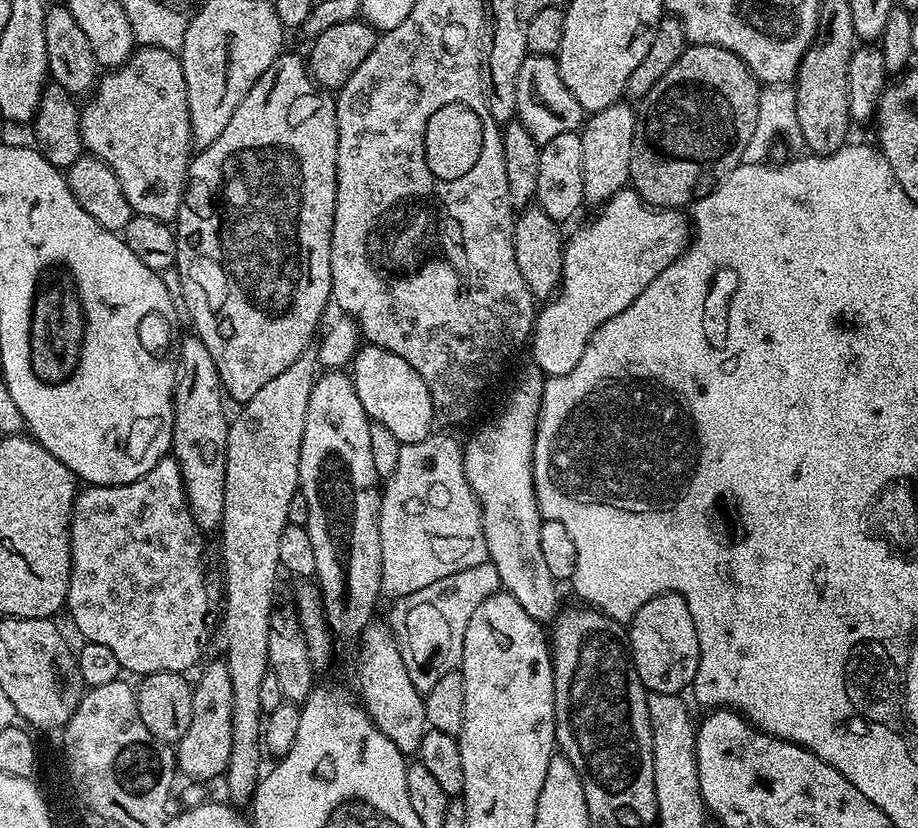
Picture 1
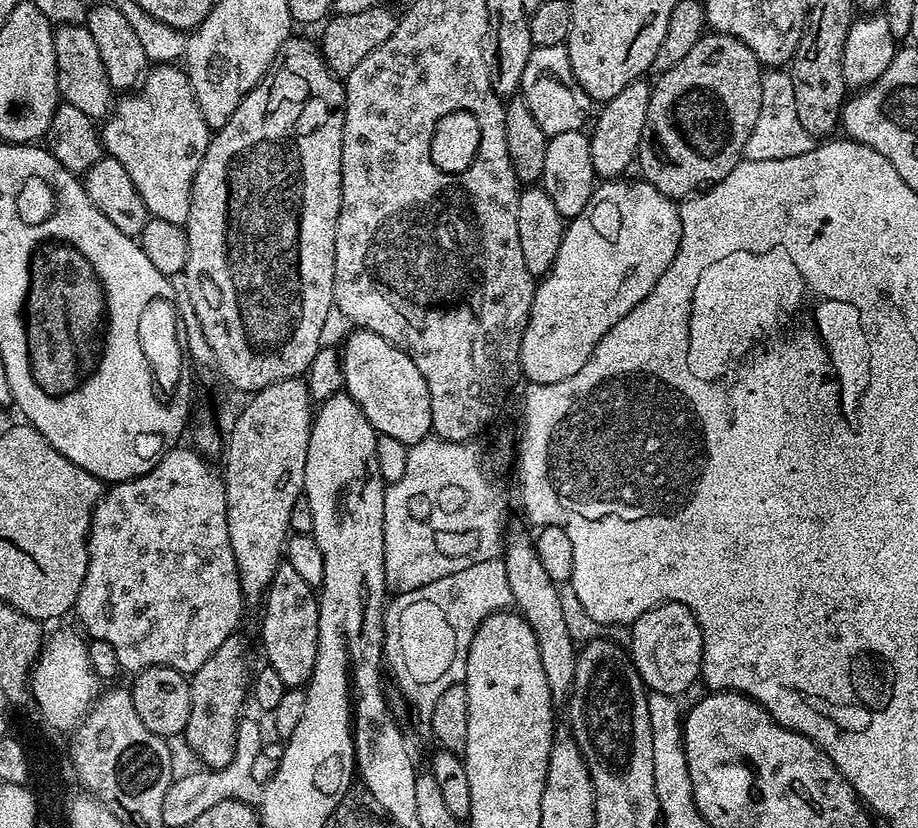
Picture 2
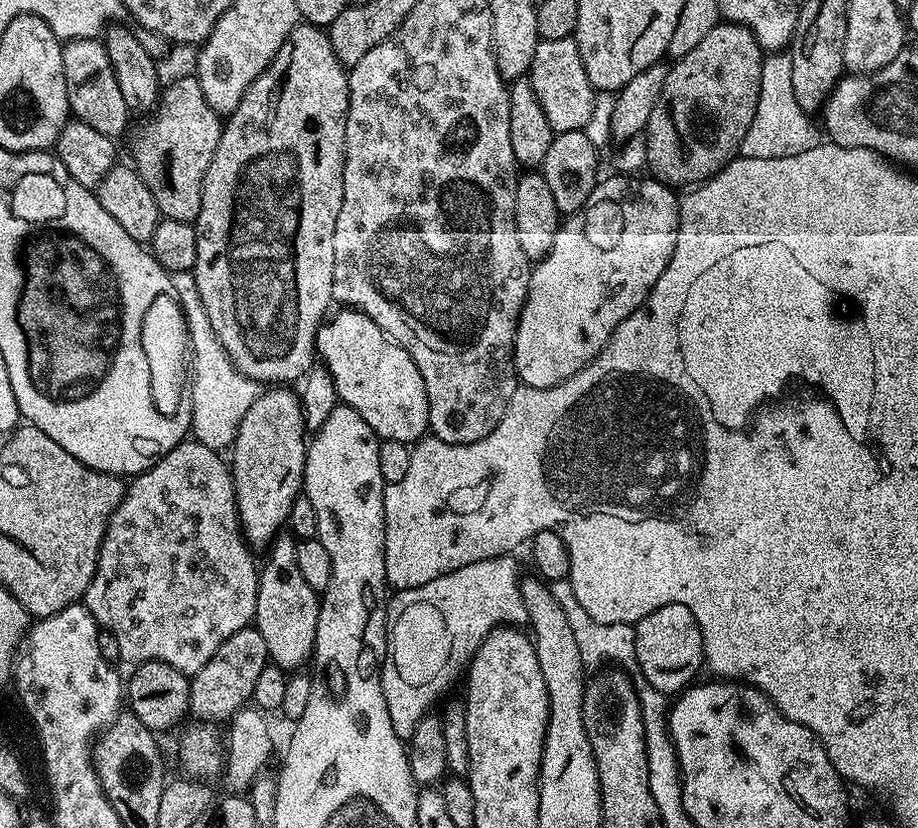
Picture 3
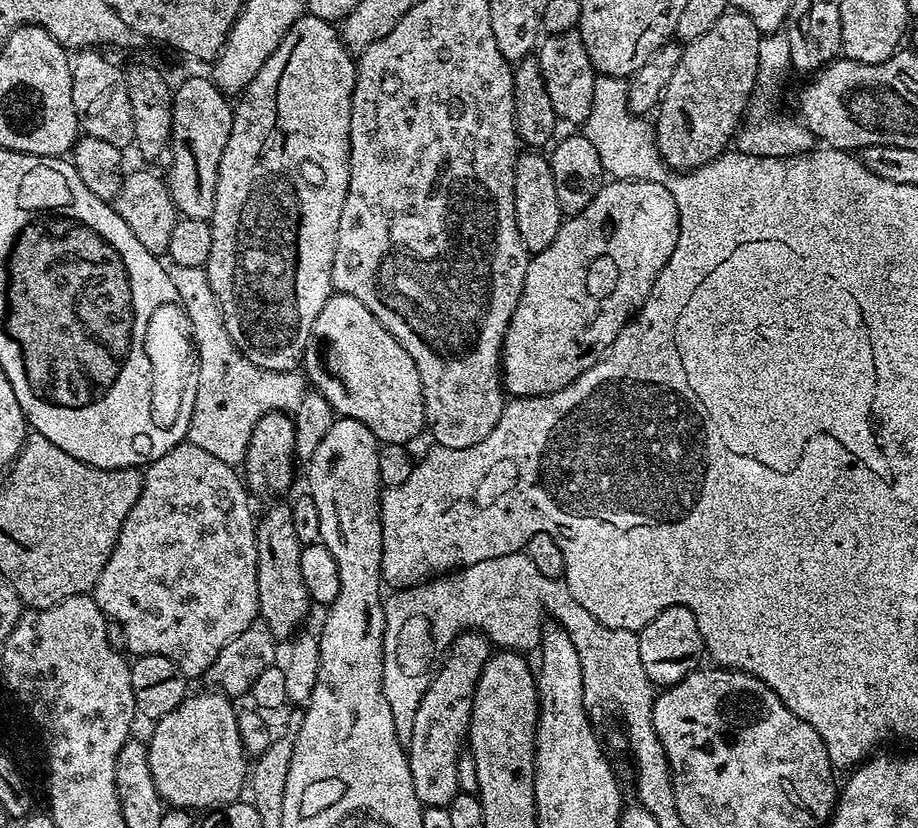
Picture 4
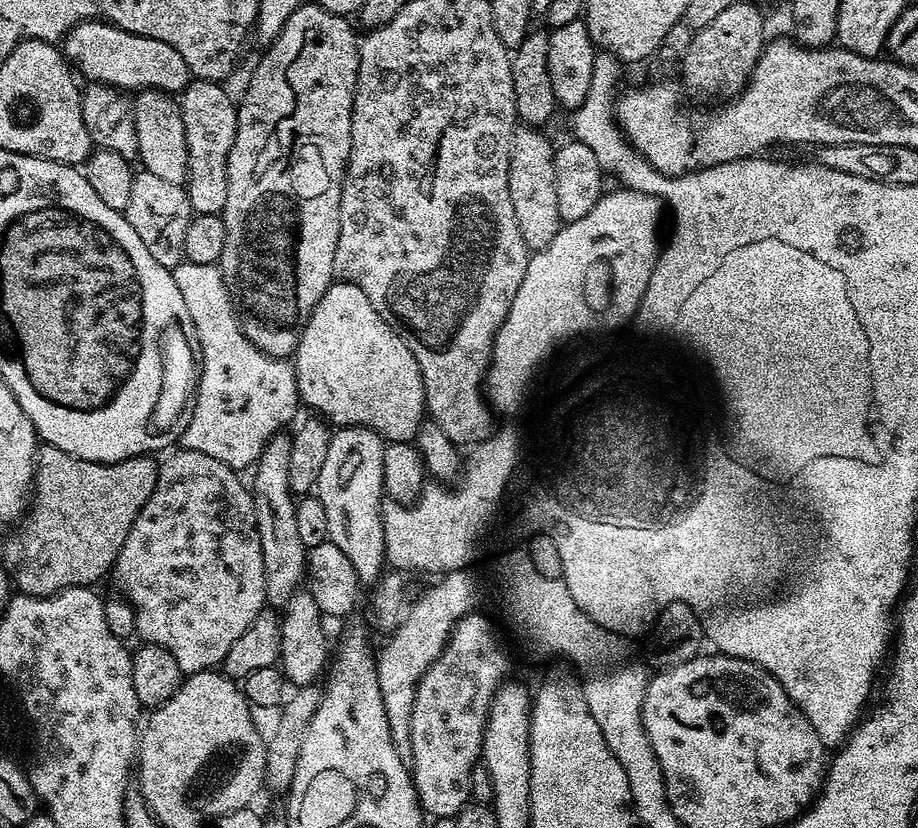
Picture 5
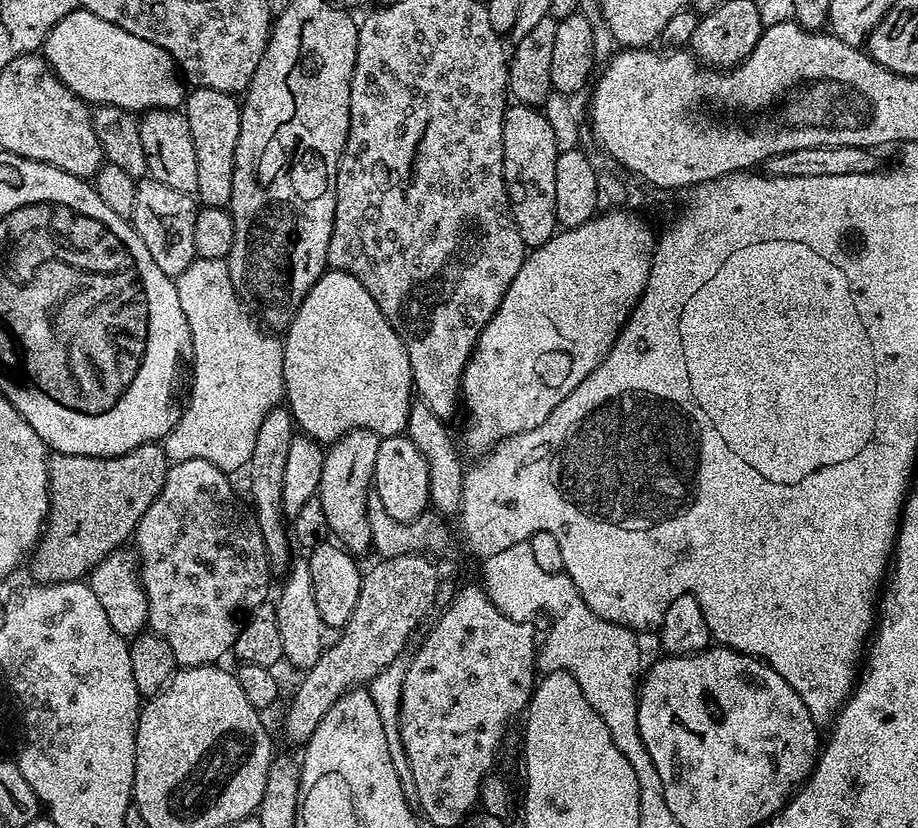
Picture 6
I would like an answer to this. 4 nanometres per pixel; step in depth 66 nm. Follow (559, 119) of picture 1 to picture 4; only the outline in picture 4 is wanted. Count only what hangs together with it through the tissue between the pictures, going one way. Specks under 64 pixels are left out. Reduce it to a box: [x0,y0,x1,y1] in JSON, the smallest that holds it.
[538,32,598,125]

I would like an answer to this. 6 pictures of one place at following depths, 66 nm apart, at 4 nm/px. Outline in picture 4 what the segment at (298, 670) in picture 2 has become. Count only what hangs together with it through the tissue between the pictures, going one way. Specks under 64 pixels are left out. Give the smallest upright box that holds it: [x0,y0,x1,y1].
[256,503,310,641]

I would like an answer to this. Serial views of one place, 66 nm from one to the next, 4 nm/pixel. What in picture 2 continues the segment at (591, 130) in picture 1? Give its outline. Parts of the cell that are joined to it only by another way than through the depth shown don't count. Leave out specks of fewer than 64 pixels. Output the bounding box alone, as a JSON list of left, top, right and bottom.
[588,78,652,178]

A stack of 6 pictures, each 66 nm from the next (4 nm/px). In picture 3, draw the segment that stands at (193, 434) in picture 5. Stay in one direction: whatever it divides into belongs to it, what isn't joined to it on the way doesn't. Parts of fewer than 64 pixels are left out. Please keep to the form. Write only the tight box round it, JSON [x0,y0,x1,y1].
[171,272,261,450]

